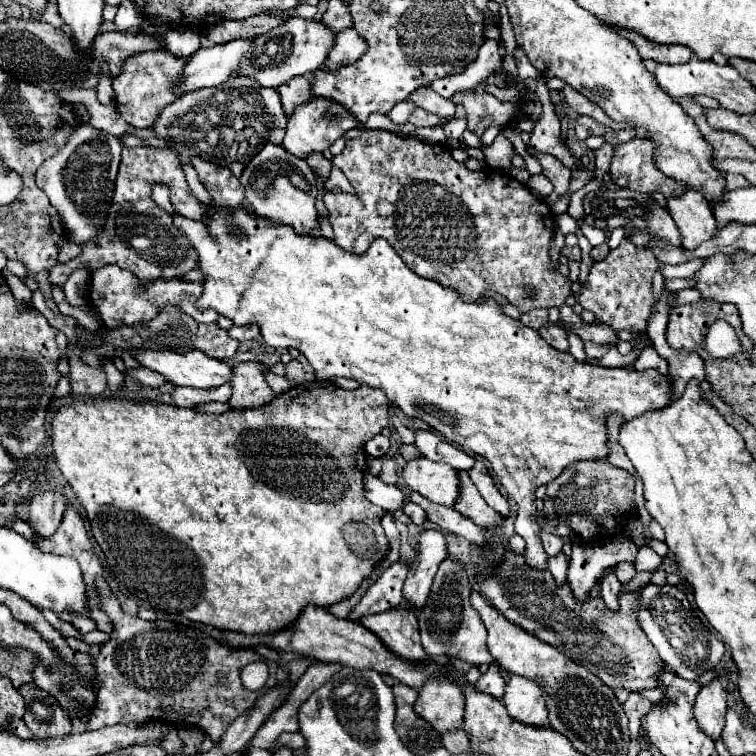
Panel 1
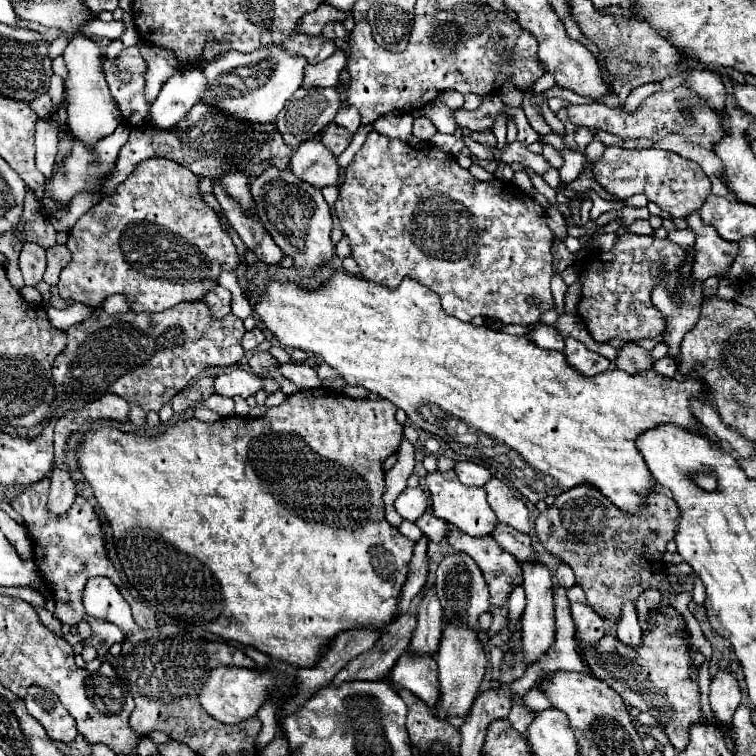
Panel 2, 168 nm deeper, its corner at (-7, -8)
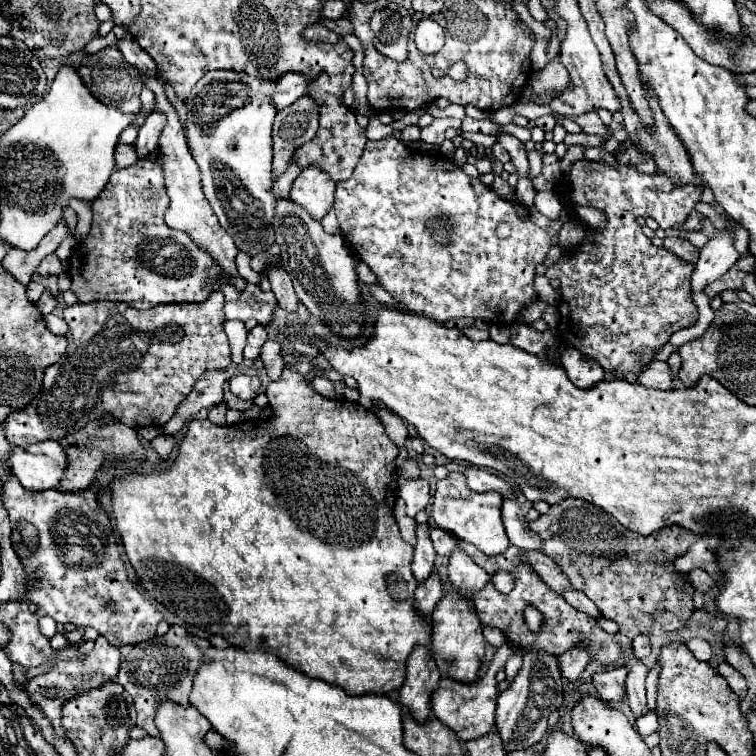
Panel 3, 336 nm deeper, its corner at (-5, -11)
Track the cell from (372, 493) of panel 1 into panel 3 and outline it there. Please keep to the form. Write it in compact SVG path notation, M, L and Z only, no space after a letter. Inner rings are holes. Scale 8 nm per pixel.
M399 479L399 497L407 505L407 515L415 517L421 509L427 507L431 497L431 485L427 479Z

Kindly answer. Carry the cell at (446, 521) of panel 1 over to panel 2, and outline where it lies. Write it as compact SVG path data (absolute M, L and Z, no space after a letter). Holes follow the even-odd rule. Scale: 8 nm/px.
M449 524L447 542L457 550L469 554L481 568L491 594L493 606L505 606L513 586L523 582L517 558L499 548L491 536L469 536Z

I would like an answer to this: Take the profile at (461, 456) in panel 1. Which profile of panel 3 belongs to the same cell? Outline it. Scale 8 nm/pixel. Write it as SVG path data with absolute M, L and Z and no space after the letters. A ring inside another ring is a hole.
M469 467L465 471L465 477L467 477L467 485L477 491L477 493L485 493L485 491L497 491L501 493L503 497L507 499L517 499L515 491L511 489L511 485L507 481L503 481L501 477L497 477L495 473L489 473L485 469L479 469L479 467Z

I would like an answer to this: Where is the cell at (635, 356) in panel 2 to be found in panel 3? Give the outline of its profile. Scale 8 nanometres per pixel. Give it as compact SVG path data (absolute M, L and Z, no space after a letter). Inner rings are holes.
M665 361L651 363L651 367L647 367L647 371L639 377L639 383L645 387L651 387L651 389L675 389L675 387L679 387L677 379L673 377L673 373Z

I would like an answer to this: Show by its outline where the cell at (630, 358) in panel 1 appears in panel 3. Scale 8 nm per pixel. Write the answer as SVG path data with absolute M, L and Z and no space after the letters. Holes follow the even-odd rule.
M717 231L717 235L715 235L713 239L709 239L709 243L701 249L701 257L699 257L699 261L697 261L697 265L695 265L695 271L693 271L693 275L691 275L691 299L693 299L693 303L697 305L699 319L697 319L697 323L695 323L693 327L683 329L683 331L677 331L675 335L671 335L671 341L669 341L671 345L681 347L683 343L689 343L689 341L693 341L693 339L699 339L699 337L709 329L709 325L713 323L715 313L713 313L713 309L711 309L711 299L705 295L703 289L705 289L707 285L711 285L713 281L717 281L725 271L729 271L729 267L731 267L737 259L739 259L739 253L735 251L733 241L731 241L731 235L729 235L727 231Z

